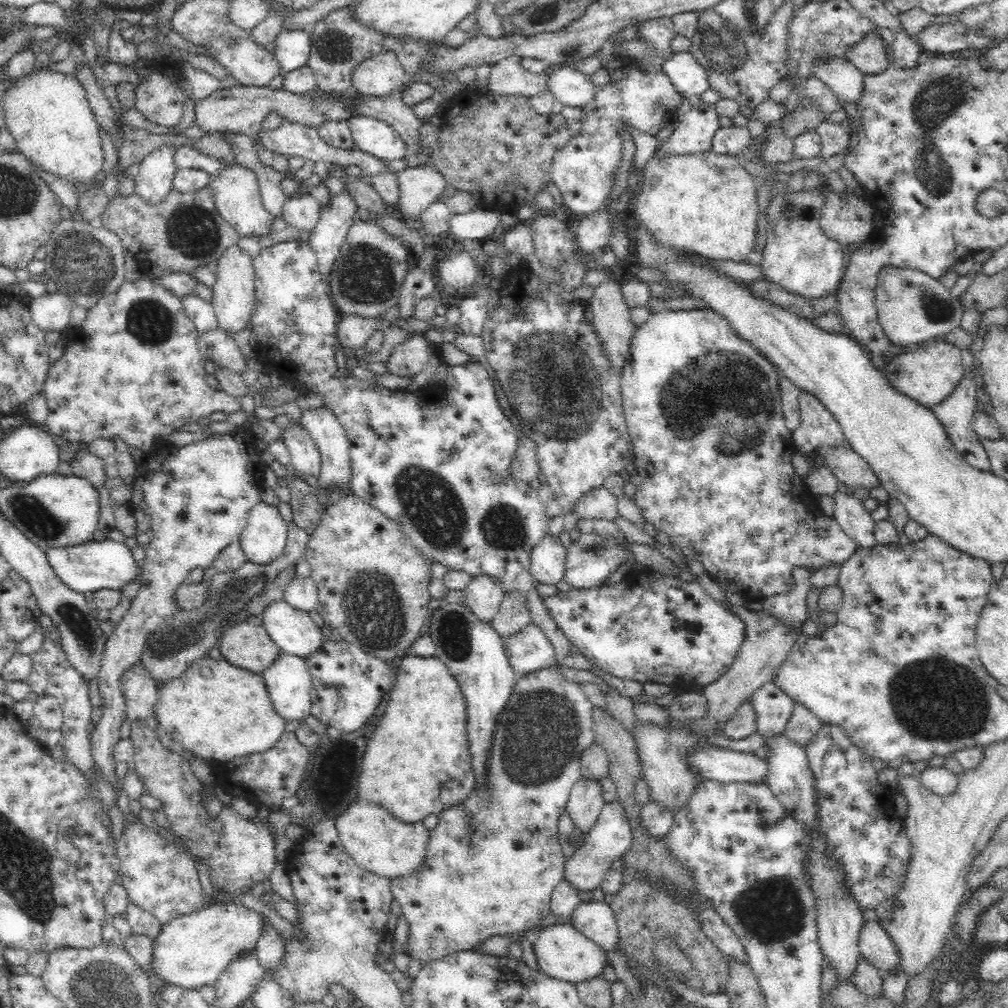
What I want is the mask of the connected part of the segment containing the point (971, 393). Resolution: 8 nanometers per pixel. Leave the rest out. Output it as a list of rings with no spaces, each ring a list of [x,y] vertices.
[[[974,368],[969,373],[963,373],[963,377],[957,382],[957,387],[940,404],[934,405],[931,409],[942,427],[946,429],[950,441],[954,443],[956,449],[964,455],[966,462],[974,468],[983,471],[991,470],[991,462],[987,450],[984,450],[983,444],[980,444],[979,437],[973,427],[974,415],[976,412],[977,387],[974,383]]]

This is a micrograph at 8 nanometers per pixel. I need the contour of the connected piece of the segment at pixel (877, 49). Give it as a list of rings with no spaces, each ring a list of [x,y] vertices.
[[[873,31],[846,50],[846,60],[864,75],[880,74],[888,64],[886,49],[886,43]]]

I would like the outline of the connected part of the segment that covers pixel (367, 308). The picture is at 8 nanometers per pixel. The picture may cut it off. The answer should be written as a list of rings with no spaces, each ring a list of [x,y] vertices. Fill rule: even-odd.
[[[358,210],[330,272],[329,295],[339,316],[380,320],[388,309],[399,303],[404,278],[408,270],[419,265],[419,260],[404,248],[400,239],[380,228],[372,213]]]

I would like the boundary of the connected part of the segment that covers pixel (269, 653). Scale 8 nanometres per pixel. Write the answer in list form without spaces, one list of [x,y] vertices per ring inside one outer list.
[[[261,615],[230,625],[218,645],[229,664],[259,675],[282,654],[262,625]]]

